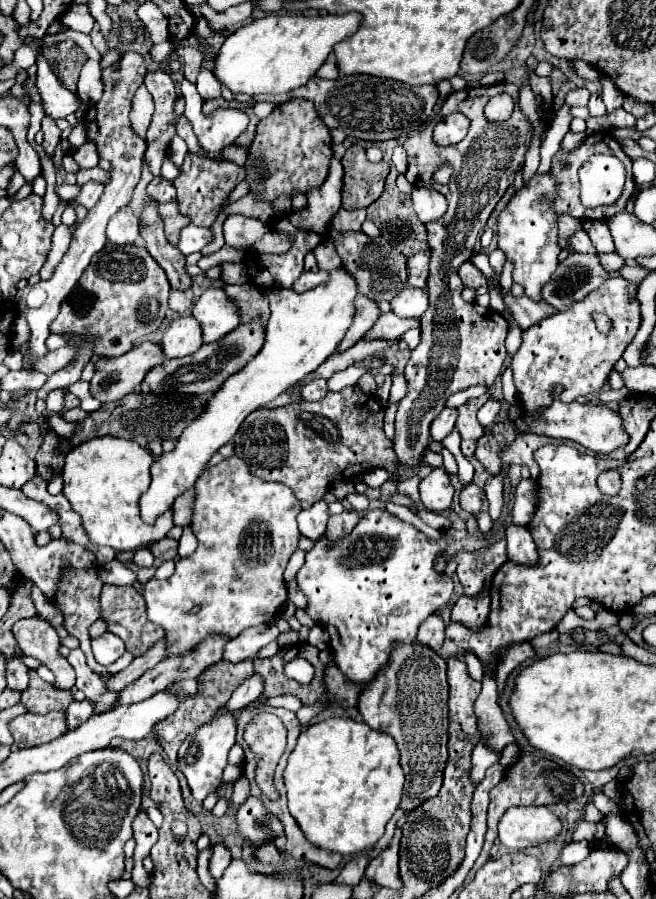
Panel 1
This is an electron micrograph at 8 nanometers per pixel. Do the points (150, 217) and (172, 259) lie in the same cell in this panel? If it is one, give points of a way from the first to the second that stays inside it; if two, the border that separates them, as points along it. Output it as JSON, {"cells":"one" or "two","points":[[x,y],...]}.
{"cells":"one","points":[[161,244]]}

